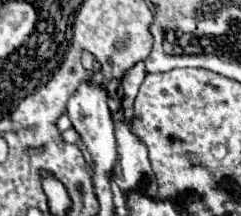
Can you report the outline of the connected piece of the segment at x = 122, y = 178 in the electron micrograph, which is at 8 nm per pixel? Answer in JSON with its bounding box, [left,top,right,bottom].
[113,107,157,197]

